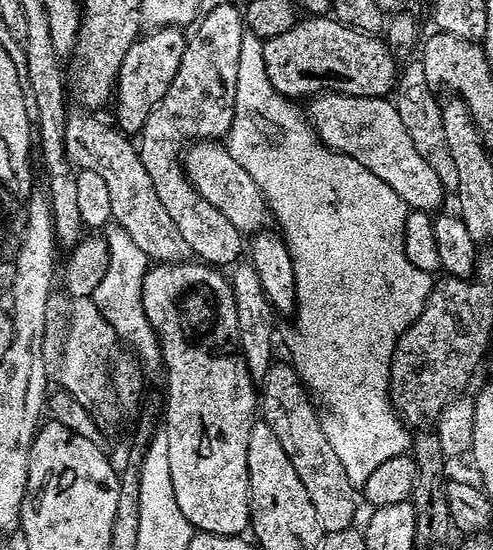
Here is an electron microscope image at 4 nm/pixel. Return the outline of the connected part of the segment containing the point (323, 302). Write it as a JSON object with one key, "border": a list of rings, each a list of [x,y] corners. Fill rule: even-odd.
{"border":[[[245,31],[242,38],[242,50],[238,50],[238,86],[236,87],[236,102],[234,104],[234,122],[226,137],[226,147],[228,153],[234,158],[234,162],[238,162],[238,166],[242,166],[242,170],[246,170],[246,174],[250,174],[250,178],[254,178],[254,182],[263,190],[264,199],[268,201],[271,215],[274,220],[280,223],[281,229],[279,228],[279,231],[282,233],[284,243],[288,246],[290,258],[294,262],[294,282],[296,283],[294,316],[295,319],[300,319],[300,340],[304,343],[304,349],[300,352],[304,361],[298,364],[300,378],[309,389],[315,392],[316,388],[317,393],[315,392],[315,395],[318,400],[318,395],[320,395],[321,401],[319,400],[319,403],[322,406],[324,403],[328,410],[328,413],[325,410],[322,416],[326,438],[330,442],[330,446],[334,446],[334,454],[338,454],[342,466],[346,466],[346,474],[350,474],[350,482],[362,486],[366,482],[366,478],[370,478],[370,474],[374,474],[374,470],[378,470],[378,466],[382,466],[382,462],[386,462],[386,458],[403,456],[409,451],[409,429],[404,421],[396,415],[390,395],[392,356],[396,352],[396,341],[420,317],[424,303],[432,292],[434,280],[429,273],[418,270],[418,266],[414,266],[410,262],[410,258],[406,258],[404,253],[404,223],[410,211],[408,205],[402,198],[398,198],[398,194],[394,194],[394,190],[390,190],[390,186],[386,186],[386,182],[382,182],[382,178],[370,174],[370,170],[366,170],[366,166],[362,166],[362,162],[350,158],[345,152],[333,152],[331,148],[320,142],[320,137],[316,135],[311,123],[305,117],[303,120],[288,105],[291,103],[276,92],[274,86],[270,86],[270,78],[266,78],[266,62],[262,58],[263,49],[264,41],[257,38],[253,32]]]}

